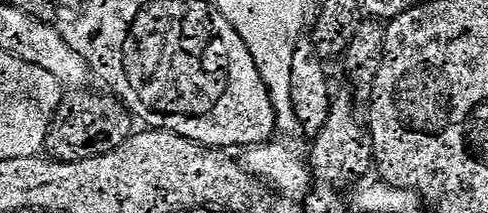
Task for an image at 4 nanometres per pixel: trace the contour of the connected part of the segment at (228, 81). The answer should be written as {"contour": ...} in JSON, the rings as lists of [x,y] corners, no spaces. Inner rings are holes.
{"contour":[[[252,59],[246,68],[250,68],[250,72],[242,72],[242,68],[234,64],[234,72],[230,72],[230,76],[226,76],[226,72],[214,72],[214,76],[206,80],[206,96],[202,96],[202,84],[198,84],[198,104],[206,100],[210,108],[202,112],[202,124],[194,128],[191,141],[212,150],[223,150],[236,145],[239,148],[254,147],[273,139],[272,134],[277,127],[270,91]]]}

